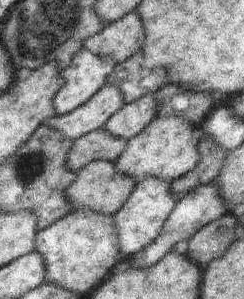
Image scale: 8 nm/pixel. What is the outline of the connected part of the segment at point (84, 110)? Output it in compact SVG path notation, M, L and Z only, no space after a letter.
M106 83L91 100L66 114L57 114L46 121L50 128L59 130L66 138L77 139L98 130L125 105L121 89Z

